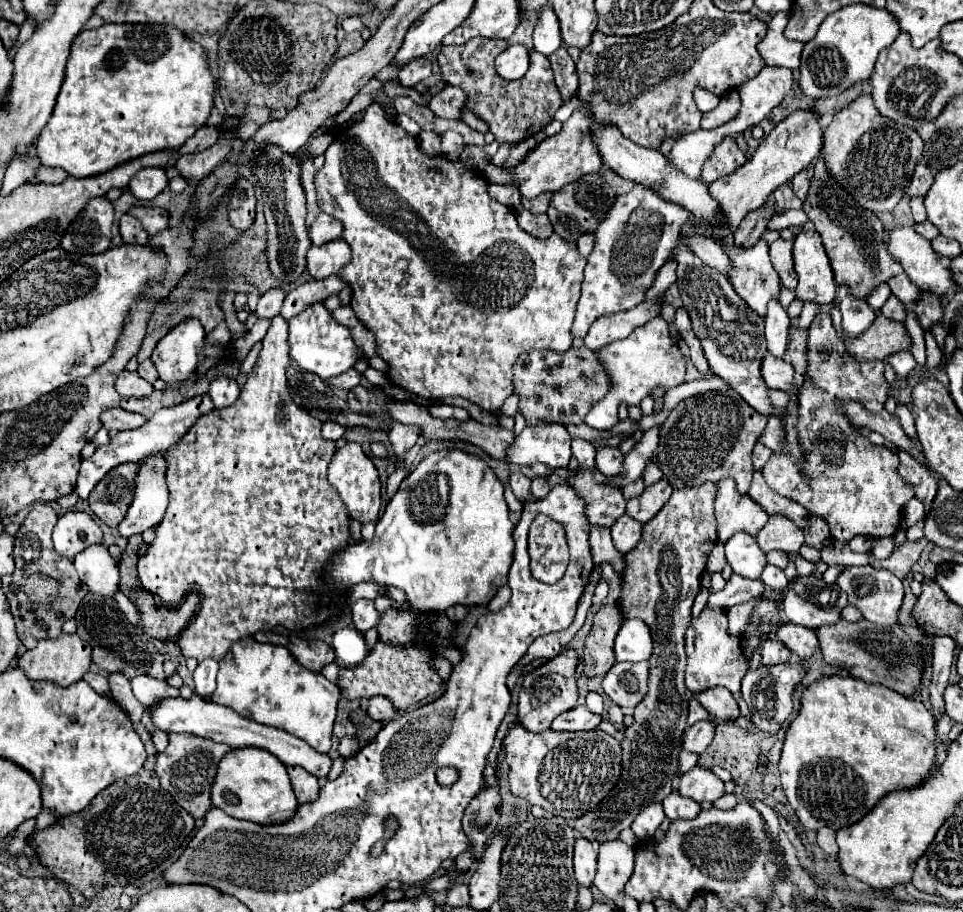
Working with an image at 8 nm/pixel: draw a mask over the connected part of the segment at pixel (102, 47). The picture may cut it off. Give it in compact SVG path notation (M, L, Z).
M107 23L107 25L101 25L99 29L83 31L83 33L77 35L77 39L71 45L71 55L69 55L67 69L65 69L65 81L63 81L61 93L57 97L57 111L53 111L51 119L47 121L47 125L43 127L43 131L41 131L39 139L37 139L39 159L41 159L41 163L45 167L61 167L71 177L91 177L91 175L105 173L105 171L113 169L115 165L121 165L125 161L137 159L137 157L147 155L147 153L175 151L189 137L193 137L197 129L201 129L207 123L207 119L211 115L211 109L213 109L213 97L215 97L215 77L209 71L205 49L199 43L191 41L177 27L173 27L173 25L159 25L159 23L151 23L151 25L143 25L143 23L137 23L137 25L127 25L127 23L113 25L113 23Z

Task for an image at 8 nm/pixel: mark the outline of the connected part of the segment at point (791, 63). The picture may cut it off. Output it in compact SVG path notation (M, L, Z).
M787 11L775 15L767 25L765 37L759 41L759 55L769 67L787 67L787 69L799 67L803 43L785 39L783 29L787 25L787 19L789 19Z

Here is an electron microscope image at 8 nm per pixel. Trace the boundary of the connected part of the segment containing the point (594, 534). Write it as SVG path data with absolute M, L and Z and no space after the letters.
M593 527L590 532L589 543L593 563L613 565L617 577L621 577L623 571L623 555L617 551L612 543L611 529L608 527Z

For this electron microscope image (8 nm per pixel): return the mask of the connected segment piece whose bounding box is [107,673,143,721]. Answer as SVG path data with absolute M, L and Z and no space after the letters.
M111 673L107 679L109 679L109 687L111 687L111 697L123 707L123 711L127 711L127 715L133 721L139 721L141 713L143 713L143 705L133 697L129 679L119 673Z

